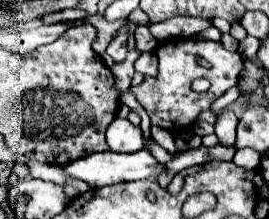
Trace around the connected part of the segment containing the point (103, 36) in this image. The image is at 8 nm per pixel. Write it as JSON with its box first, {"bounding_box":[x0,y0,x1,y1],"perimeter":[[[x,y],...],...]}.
{"bounding_box":[86,16,124,54],"perimeter":[[[90,16],[90,18],[86,18],[86,22],[88,22],[88,24],[92,24],[92,26],[98,30],[98,38],[96,38],[96,42],[94,42],[94,50],[96,50],[98,54],[104,54],[104,52],[106,52],[108,42],[112,40],[112,36],[116,34],[116,30],[120,28],[120,24],[122,24],[124,20],[108,22],[106,18],[100,18],[100,16]]]}

